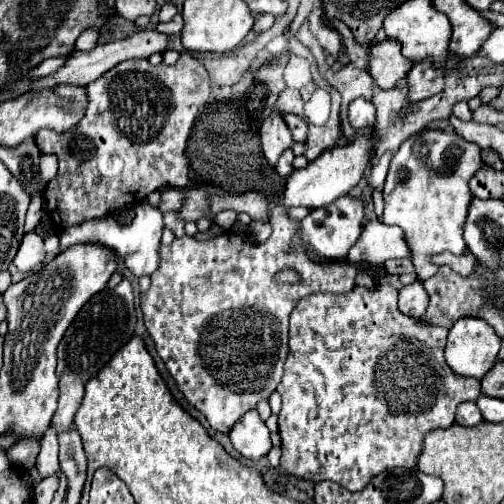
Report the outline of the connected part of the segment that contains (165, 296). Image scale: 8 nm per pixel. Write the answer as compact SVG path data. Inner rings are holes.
M278 205L272 209L270 213L270 221L272 221L272 235L268 237L268 241L264 243L256 243L252 241L246 233L222 233L222 235L216 235L212 239L206 239L206 241L198 241L194 237L182 237L182 239L176 239L170 247L162 247L160 249L160 267L152 273L152 285L148 289L148 293L142 295L142 313L144 313L144 325L150 333L150 337L154 339L154 345L156 345L156 351L158 355L162 357L162 361L166 363L170 375L174 377L174 381L178 383L178 389L184 393L184 397L188 399L190 405L194 405L204 417L206 421L210 423L210 427L214 431L220 431L220 433L228 433L232 429L232 425L250 409L254 409L258 405L260 399L266 399L270 397L270 393L278 387L280 379L282 379L282 365L284 365L284 357L288 355L288 319L290 319L290 313L292 309L296 307L296 303L310 295L310 293L348 293L354 289L354 277L356 277L356 267L354 265L348 265L344 261L312 261L312 257L304 257L304 253L294 253L292 257L288 257L288 247L290 245L296 245L296 237L298 237L298 221L290 219L288 217L288 209L280 209ZM282 269L292 269L300 281L298 283L280 283L276 281L274 277L282 271Z

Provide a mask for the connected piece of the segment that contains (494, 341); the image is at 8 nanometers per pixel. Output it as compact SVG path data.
M458 319L448 331L446 361L452 371L464 377L482 379L500 351L500 337L484 319Z

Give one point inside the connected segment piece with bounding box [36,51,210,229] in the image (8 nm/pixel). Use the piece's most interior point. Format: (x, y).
(132, 140)

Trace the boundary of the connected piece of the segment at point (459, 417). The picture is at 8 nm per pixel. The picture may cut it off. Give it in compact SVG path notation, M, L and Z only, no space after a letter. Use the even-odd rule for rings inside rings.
M466 401L466 403L460 403L458 409L456 409L456 423L458 425L464 425L464 427L474 427L482 421L482 413L480 409L476 407L474 401Z

